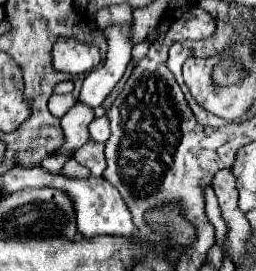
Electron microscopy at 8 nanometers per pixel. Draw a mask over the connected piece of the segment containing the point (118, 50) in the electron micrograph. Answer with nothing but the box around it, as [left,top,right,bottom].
[79,23,133,107]

